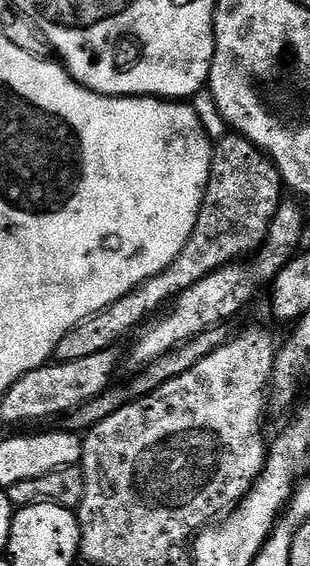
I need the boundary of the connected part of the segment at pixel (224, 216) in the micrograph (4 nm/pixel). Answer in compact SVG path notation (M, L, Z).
M229 133L225 138L216 140L209 184L205 187L205 202L201 204L201 212L197 218L195 229L191 233L187 245L183 245L179 257L175 257L175 261L168 269L151 277L119 301L107 305L107 309L79 321L79 325L75 325L75 329L68 331L63 336L63 341L59 341L55 352L56 358L64 361L70 358L71 353L110 350L114 346L113 342L117 339L117 327L123 326L125 319L141 319L148 311L154 310L153 312L156 312L158 310L156 307L164 299L166 301L172 300L203 277L210 275L215 269L226 267L228 263L256 252L265 241L265 235L269 232L269 222L273 220L278 204L283 201L281 191L283 192L283 184L277 167L251 141L247 141L240 133Z

